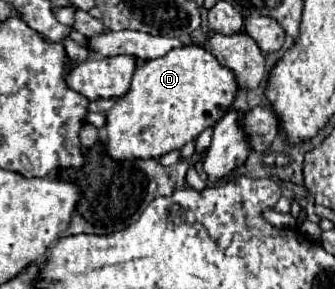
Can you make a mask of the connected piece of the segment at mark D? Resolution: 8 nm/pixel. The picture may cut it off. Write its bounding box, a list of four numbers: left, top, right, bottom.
[106,45,238,159]

